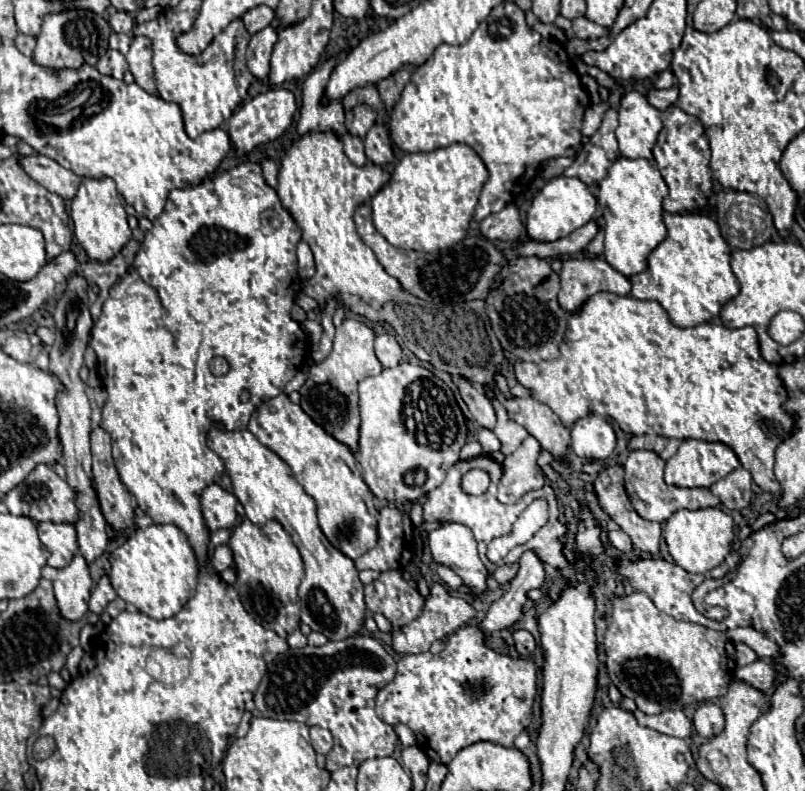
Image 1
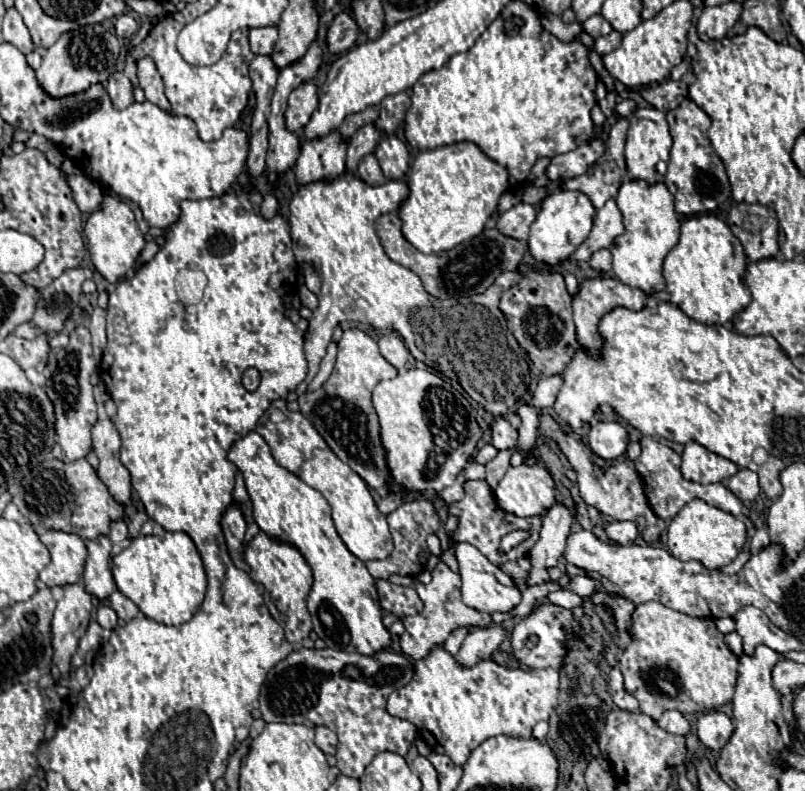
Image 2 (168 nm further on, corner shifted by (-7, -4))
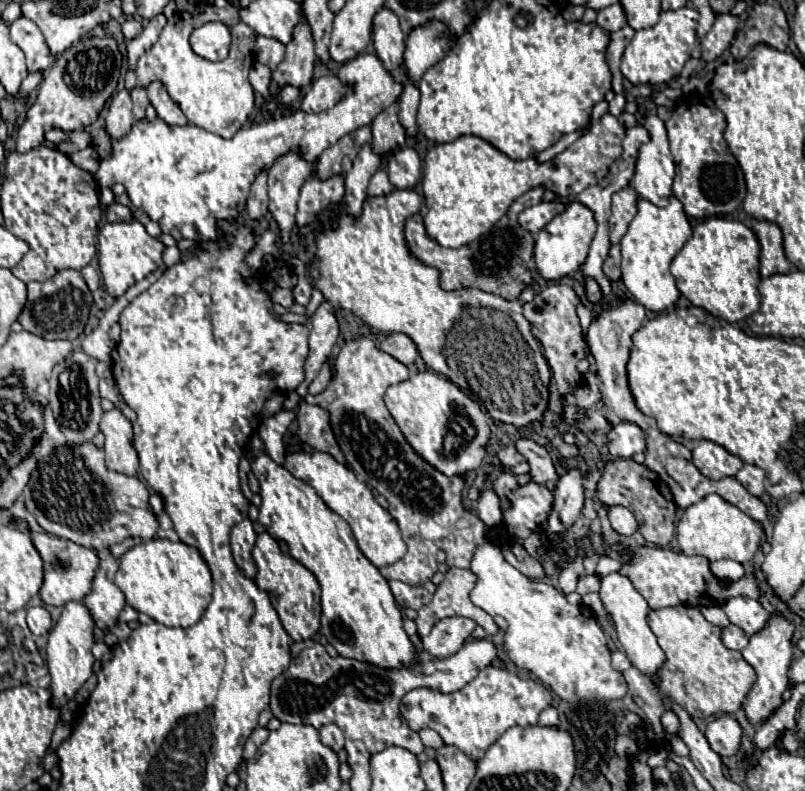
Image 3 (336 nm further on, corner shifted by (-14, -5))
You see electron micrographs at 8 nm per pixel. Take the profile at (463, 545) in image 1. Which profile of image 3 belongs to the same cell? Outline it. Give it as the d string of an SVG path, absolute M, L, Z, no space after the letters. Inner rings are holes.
M482 544L472 558L472 572L478 576L474 590L470 592L470 600L488 614L500 614L508 622L508 630L504 632L504 652L506 656L524 670L530 670L544 686L548 686L558 698L566 702L576 700L620 700L628 692L628 684L624 676L612 668L610 650L606 644L606 636L594 618L592 610L584 604L570 604L562 592L542 580L530 580L522 572L518 572L512 564L508 564L496 544Z

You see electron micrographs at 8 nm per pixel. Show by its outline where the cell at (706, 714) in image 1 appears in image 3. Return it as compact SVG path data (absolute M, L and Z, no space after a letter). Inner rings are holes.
M724 714L716 720L712 720L706 728L706 740L710 748L720 756L734 756L740 748L742 740L742 728L736 722L736 718Z

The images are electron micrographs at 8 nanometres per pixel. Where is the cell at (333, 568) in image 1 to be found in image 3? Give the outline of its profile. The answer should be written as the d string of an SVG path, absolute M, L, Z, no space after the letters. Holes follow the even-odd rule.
M268 454L256 456L252 472L260 480L262 496L258 522L270 536L284 540L290 556L316 576L322 588L322 634L338 654L378 668L408 668L408 664L416 664L416 646L404 632L402 612L388 580L360 552L346 520L332 512L312 486L294 478Z

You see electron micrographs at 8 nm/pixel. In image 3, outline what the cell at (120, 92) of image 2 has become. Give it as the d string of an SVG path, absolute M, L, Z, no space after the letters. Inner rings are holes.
M128 90L116 92L112 96L112 102L110 102L110 108L108 108L106 132L114 140L120 140L120 138L124 138L130 132L132 124L134 124L134 118L132 118L132 100L130 100L130 94L128 94Z

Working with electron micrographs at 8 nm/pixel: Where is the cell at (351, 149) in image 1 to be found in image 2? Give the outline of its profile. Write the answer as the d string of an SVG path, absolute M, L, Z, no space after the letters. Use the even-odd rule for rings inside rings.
M373 153L365 155L365 159L361 159L357 175L365 183L369 183L369 185L381 185L381 183L385 183L385 175L383 175L383 171L381 171L381 167L379 167L379 163L377 163L377 159L375 159Z

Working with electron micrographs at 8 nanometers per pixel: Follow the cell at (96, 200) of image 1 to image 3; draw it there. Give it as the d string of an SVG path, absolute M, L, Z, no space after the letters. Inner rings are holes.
M116 222L116 224L106 224L100 228L98 234L98 262L100 262L100 272L104 276L106 290L114 296L120 298L124 292L150 272L154 272L162 264L162 252L164 244L158 242L158 238L152 238L146 228L138 222Z

